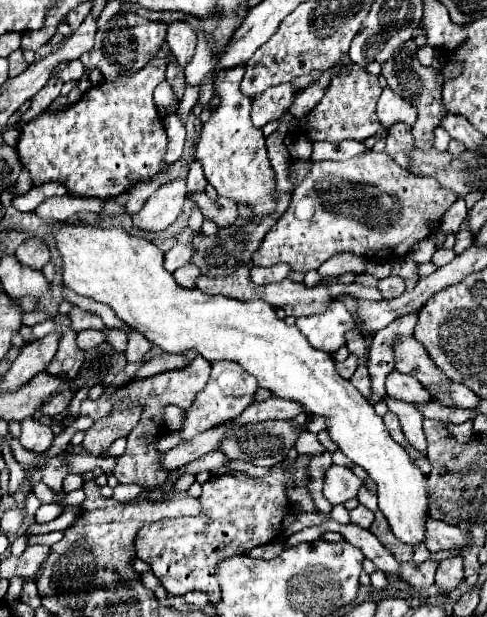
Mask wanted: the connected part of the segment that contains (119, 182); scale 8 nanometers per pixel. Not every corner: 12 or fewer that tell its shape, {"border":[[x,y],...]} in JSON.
{"border":[[165,59],[22,127],[38,187],[110,201],[166,167]]}

